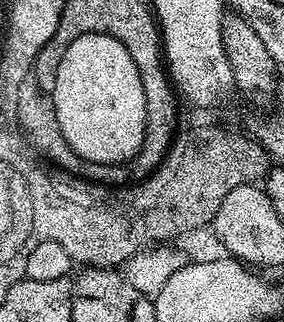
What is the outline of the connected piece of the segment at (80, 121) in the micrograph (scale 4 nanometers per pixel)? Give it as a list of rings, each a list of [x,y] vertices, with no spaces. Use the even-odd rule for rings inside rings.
[[[92,34],[80,36],[78,40],[74,40],[66,48],[65,55],[62,57],[62,62],[58,67],[57,84],[50,97],[58,116],[58,125],[62,128],[62,136],[66,136],[66,144],[70,144],[70,148],[74,148],[74,152],[79,158],[84,158],[88,162],[97,162],[98,164],[114,164],[115,162],[130,160],[130,156],[134,156],[142,148],[144,129],[146,128],[146,96],[142,96],[142,76],[138,76],[136,59],[132,58],[130,52],[118,40],[112,39],[110,35]]]

